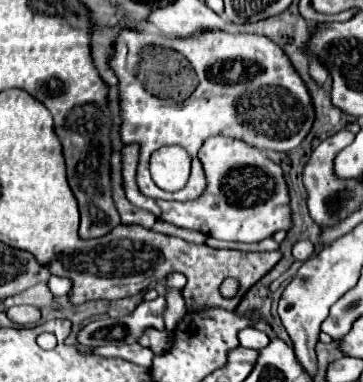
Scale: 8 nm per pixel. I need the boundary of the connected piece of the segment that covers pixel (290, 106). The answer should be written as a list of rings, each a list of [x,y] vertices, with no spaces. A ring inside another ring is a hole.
[[[123,28],[123,30],[119,30],[119,34],[113,42],[113,54],[109,56],[109,66],[115,72],[115,76],[119,78],[119,104],[121,104],[121,118],[123,118],[121,130],[119,130],[121,142],[125,146],[127,144],[139,146],[137,186],[143,196],[161,198],[161,200],[177,200],[177,202],[189,202],[189,200],[199,198],[199,194],[203,194],[203,190],[207,190],[207,180],[205,180],[203,164],[197,158],[197,150],[203,146],[203,142],[209,136],[221,134],[221,136],[237,138],[261,152],[269,152],[269,150],[289,152],[301,144],[301,140],[309,134],[309,128],[313,124],[313,106],[311,106],[311,98],[307,94],[303,80],[293,70],[285,52],[279,46],[275,46],[269,38],[263,38],[257,34],[231,34],[225,30],[207,30],[207,32],[193,34],[193,38],[165,38],[157,32]],[[149,50],[179,52],[187,60],[189,68],[197,74],[197,80],[199,80],[197,88],[189,96],[185,96],[187,78],[183,78],[177,70],[173,72],[171,68],[169,68],[169,72],[159,70],[159,76],[155,76],[157,78],[155,82],[147,82],[147,80],[143,82],[141,74],[137,78],[137,72],[141,72],[141,66],[145,64],[143,56]],[[165,144],[183,146],[193,156],[189,182],[179,192],[165,192],[165,190],[157,188],[157,184],[151,180],[151,174],[149,174],[149,156],[153,154],[153,150],[159,150]]]

